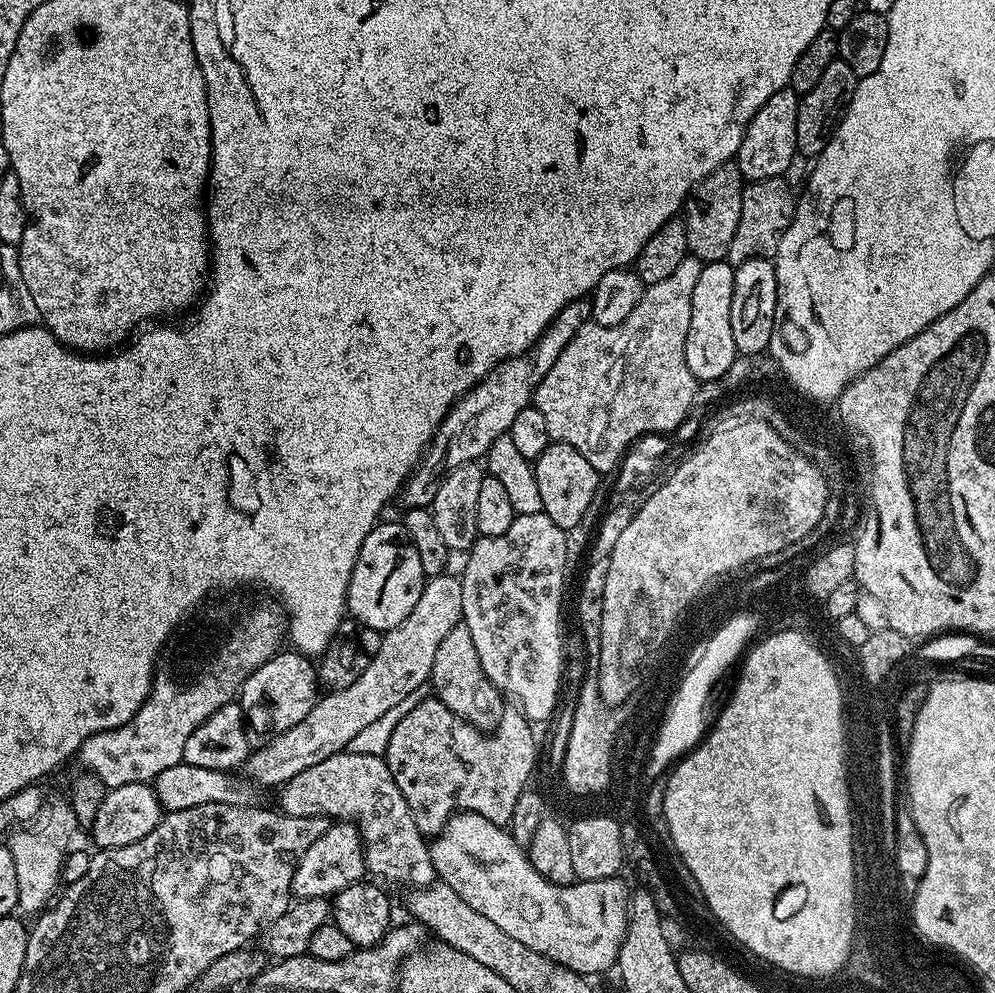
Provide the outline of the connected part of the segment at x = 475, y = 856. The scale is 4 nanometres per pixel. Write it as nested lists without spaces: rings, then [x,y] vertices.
[[[473,812],[453,813],[443,831],[431,841],[429,852],[441,883],[450,886],[468,906],[485,915],[494,926],[501,927],[510,938],[583,976],[598,974],[617,965],[621,944],[628,932],[632,893],[622,877],[571,884],[552,883],[533,868],[523,845],[517,843],[505,827]]]

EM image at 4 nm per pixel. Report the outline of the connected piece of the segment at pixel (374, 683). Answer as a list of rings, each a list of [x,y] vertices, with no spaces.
[[[451,574],[431,577],[418,598],[418,606],[410,610],[410,618],[383,633],[384,641],[378,646],[378,654],[374,654],[370,666],[366,666],[350,686],[321,695],[298,726],[290,726],[290,730],[271,737],[265,748],[257,747],[243,763],[243,775],[261,789],[275,789],[294,778],[294,774],[302,774],[306,766],[314,766],[322,762],[322,758],[330,758],[330,754],[345,751],[355,736],[362,735],[371,724],[394,711],[407,696],[415,697],[415,692],[429,683],[434,654],[442,638],[446,638],[446,634],[458,627],[463,619],[459,579]]]

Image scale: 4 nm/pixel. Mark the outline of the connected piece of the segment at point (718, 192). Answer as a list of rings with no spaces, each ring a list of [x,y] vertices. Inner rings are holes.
[[[732,162],[722,165],[718,170],[714,170],[699,184],[686,205],[688,216],[683,217],[686,226],[686,238],[688,239],[688,251],[691,255],[697,256],[699,260],[705,262],[722,260],[727,257],[730,242],[734,242],[734,230],[738,230],[738,218],[742,218],[742,194],[745,187],[746,184],[740,175],[739,168]]]

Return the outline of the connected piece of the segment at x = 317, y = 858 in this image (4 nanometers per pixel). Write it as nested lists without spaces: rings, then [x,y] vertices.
[[[332,822],[327,830],[296,864],[296,873],[292,879],[292,896],[309,900],[310,898],[335,897],[351,884],[359,884],[365,879],[364,841],[362,832],[352,822]]]

